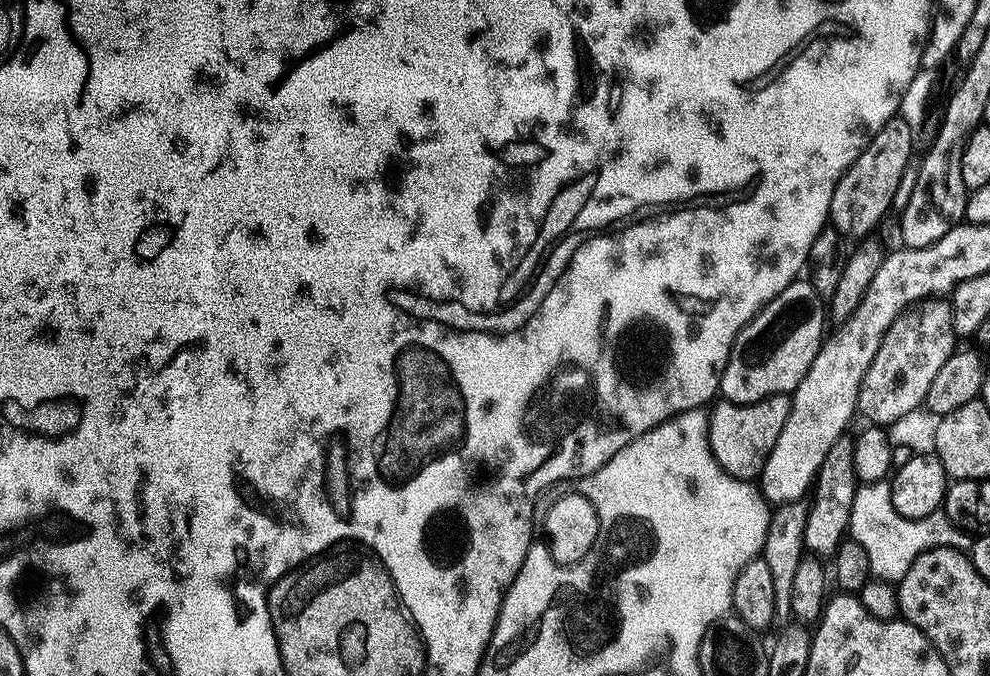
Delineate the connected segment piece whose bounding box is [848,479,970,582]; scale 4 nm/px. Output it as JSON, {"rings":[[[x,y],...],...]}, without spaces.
{"rings":[[[887,479],[872,483],[861,483],[854,494],[854,506],[850,514],[848,532],[866,549],[870,557],[870,570],[873,577],[889,582],[899,582],[914,566],[914,562],[926,550],[935,548],[967,549],[970,544],[969,533],[964,532],[942,510],[926,514],[926,518],[906,518],[894,508],[892,485]]]}

